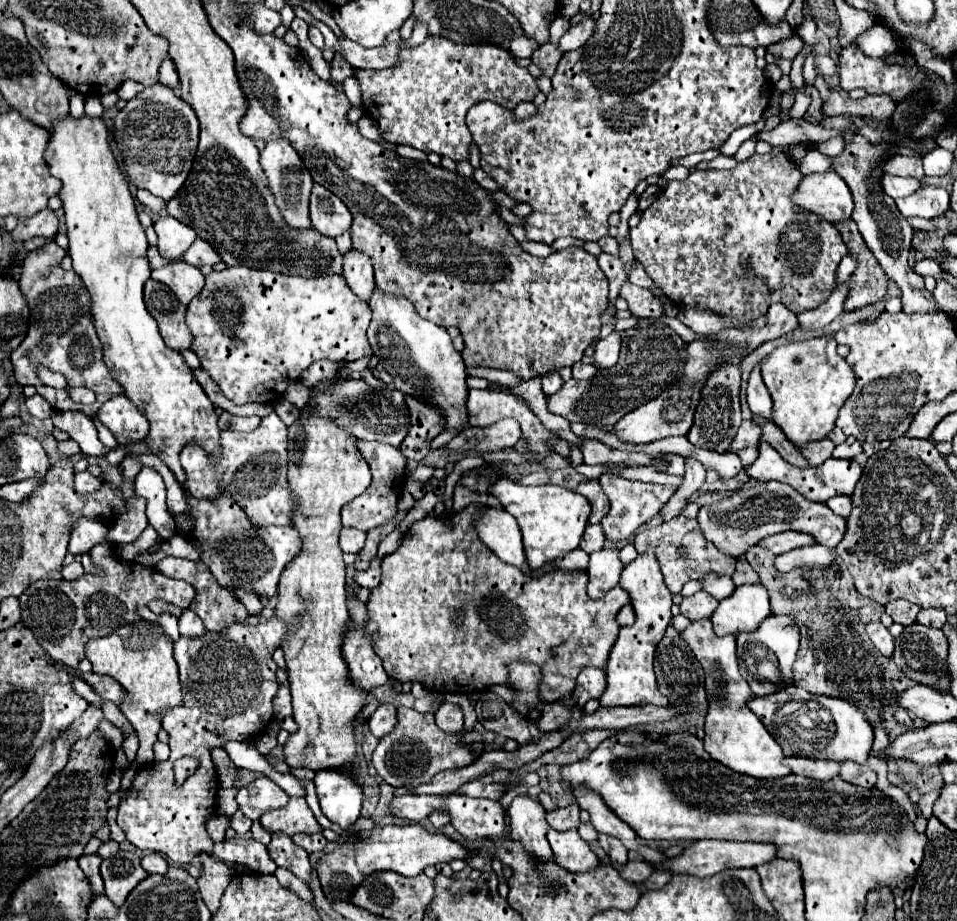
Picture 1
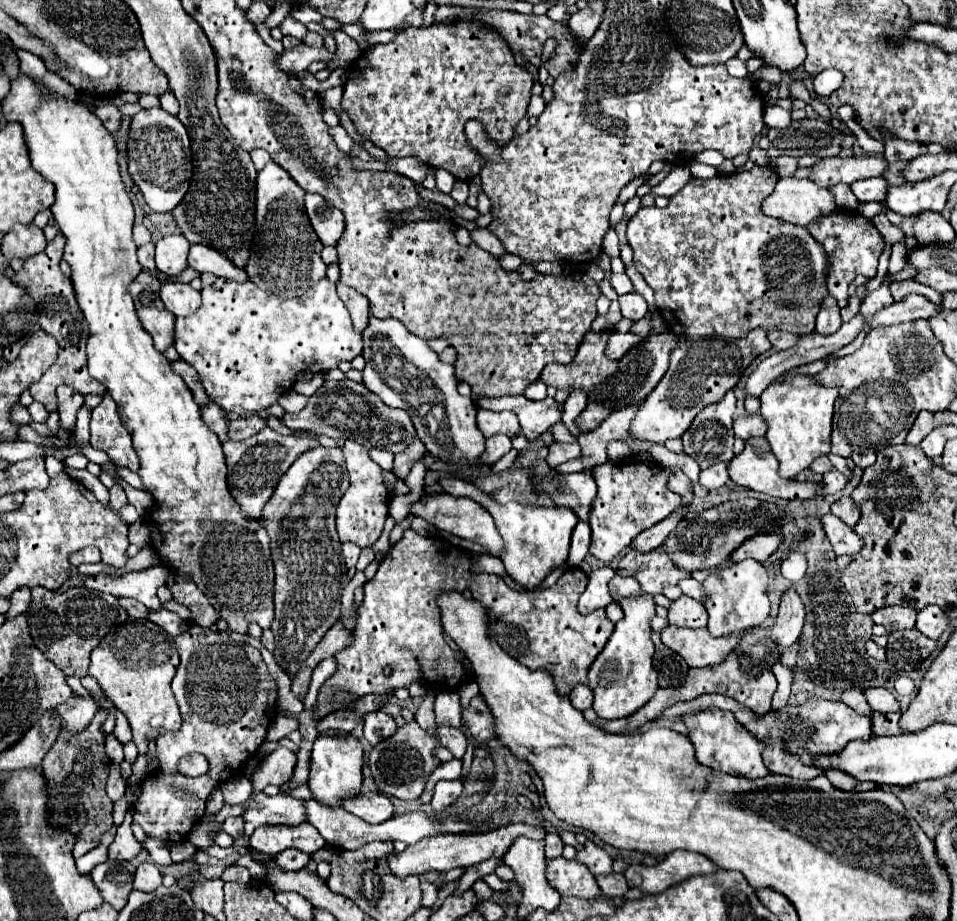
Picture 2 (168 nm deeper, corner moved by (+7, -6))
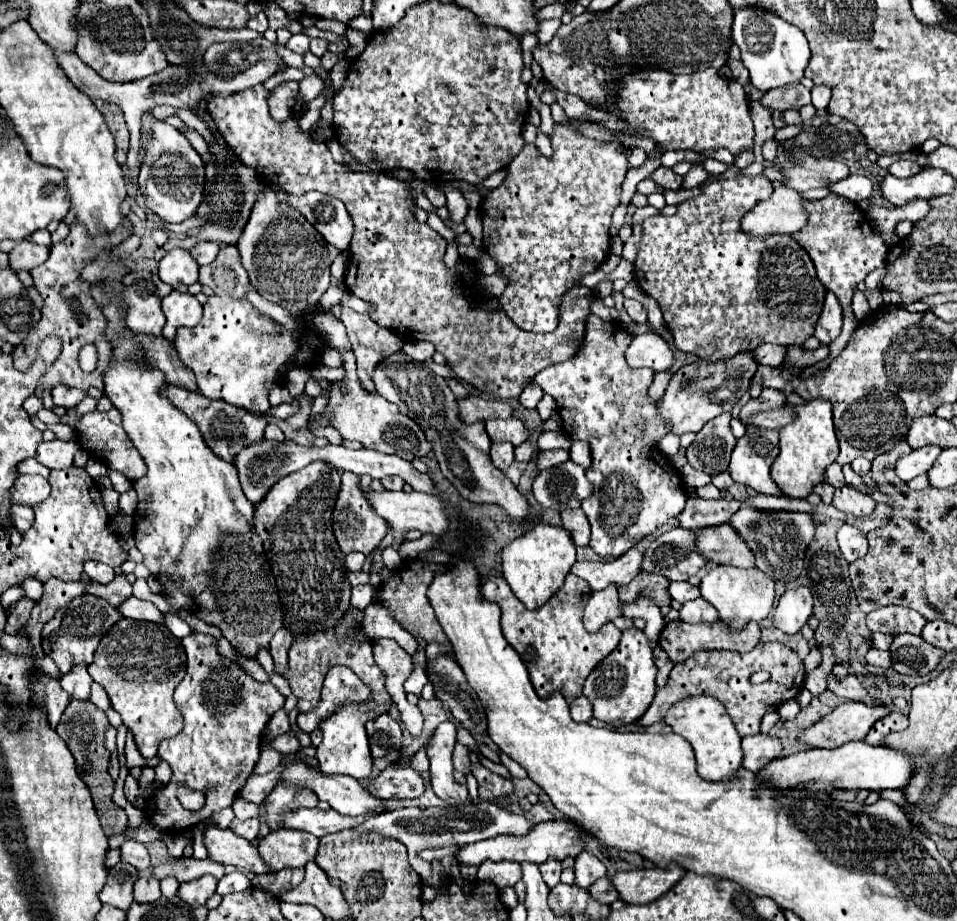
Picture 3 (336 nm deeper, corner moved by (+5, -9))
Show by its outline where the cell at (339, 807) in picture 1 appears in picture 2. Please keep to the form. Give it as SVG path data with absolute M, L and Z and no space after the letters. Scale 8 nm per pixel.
M318 736L312 748L312 760L310 760L310 776L308 776L308 788L312 792L312 798L322 804L330 806L334 810L342 808L342 802L354 794L360 792L362 784L362 764L364 764L364 752L362 744L354 736Z

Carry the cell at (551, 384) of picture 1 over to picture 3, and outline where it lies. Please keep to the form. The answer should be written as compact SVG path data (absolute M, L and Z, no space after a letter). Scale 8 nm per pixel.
M528 385L528 387L524 387L524 391L520 393L520 397L518 397L518 401L520 401L520 405L524 407L524 409L534 409L536 407L536 403L542 399L542 389L538 387L538 385Z

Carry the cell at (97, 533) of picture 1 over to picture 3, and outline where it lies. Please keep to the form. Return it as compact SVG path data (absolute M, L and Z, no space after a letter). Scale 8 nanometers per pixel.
M88 561L84 565L84 573L92 581L102 583L102 585L106 585L106 583L110 583L114 579L114 569L110 565L104 565L104 563L98 563L98 561Z

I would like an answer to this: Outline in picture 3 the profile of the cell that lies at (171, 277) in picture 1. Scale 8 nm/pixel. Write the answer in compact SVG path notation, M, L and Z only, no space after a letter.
M172 291L162 301L162 311L166 315L166 325L162 335L166 339L174 339L178 327L194 327L202 319L202 305L196 297L180 291Z

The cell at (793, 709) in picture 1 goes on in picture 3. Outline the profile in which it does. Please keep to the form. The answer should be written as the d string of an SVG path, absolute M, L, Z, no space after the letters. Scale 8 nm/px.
M846 701L810 729L800 731L798 739L802 743L808 743L810 747L836 749L848 741L862 741L868 735L870 727L888 713L890 707L886 705L866 705L860 701Z

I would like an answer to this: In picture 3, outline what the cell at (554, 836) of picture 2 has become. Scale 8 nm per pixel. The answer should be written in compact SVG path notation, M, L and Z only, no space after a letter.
M550 859L550 861L546 861L546 863L540 865L540 873L542 873L542 877L544 877L544 883L552 889L552 887L556 887L556 883L560 883L562 865L560 865L560 861Z

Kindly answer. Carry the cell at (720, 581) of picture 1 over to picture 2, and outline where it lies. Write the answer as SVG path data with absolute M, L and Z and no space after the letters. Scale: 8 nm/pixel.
M686 578L686 580L680 580L678 586L682 588L682 592L686 596L690 596L690 598L694 598L698 602L704 602L706 600L706 592L704 592L704 584L702 582L698 582L694 578Z

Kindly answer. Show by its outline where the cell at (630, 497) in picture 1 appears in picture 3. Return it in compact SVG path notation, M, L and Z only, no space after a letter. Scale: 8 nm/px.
M588 315L586 337L580 351L572 359L560 365L546 367L532 379L534 385L542 387L544 393L554 397L560 409L564 433L572 441L586 441L590 445L592 465L586 471L586 477L592 483L594 491L588 499L584 499L582 509L592 527L590 547L600 557L624 555L640 539L654 533L658 527L670 523L672 519L676 519L682 513L688 499L678 469L658 449L658 441L670 431L668 431L668 423L664 423L664 419L660 419L660 413L656 411L658 403L648 397L654 371L648 367L630 369L624 359L624 351L628 343L632 343L632 339L634 335L628 333L620 321L602 321L596 315Z

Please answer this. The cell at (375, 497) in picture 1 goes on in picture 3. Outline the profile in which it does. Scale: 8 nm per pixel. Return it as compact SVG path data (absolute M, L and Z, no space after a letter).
M344 471L342 473L342 487L340 487L340 493L336 497L336 505L334 505L334 517L332 517L332 527L334 527L334 535L336 535L336 541L338 541L338 547L344 555L352 553L352 551L360 551L364 555L368 555L386 535L388 531L388 525L384 527L384 519L378 517L370 503L366 501L364 497L364 491L358 489L358 483L360 477L350 473L350 471Z

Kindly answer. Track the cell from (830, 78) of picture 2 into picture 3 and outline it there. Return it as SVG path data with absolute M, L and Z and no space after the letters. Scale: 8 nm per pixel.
M814 87L812 89L812 105L816 109L826 109L830 101L830 89L828 87Z

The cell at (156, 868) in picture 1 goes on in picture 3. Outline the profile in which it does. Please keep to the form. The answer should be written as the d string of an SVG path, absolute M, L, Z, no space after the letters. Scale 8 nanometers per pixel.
M150 875L140 877L134 883L134 901L136 903L154 903L160 899L160 881Z

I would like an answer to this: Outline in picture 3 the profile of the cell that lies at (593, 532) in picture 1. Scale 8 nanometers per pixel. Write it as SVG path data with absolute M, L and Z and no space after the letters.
M566 509L566 511L562 511L562 523L570 531L572 541L576 545L582 545L582 547L588 545L588 541L590 541L590 523L588 523L582 509L572 509L572 511Z

